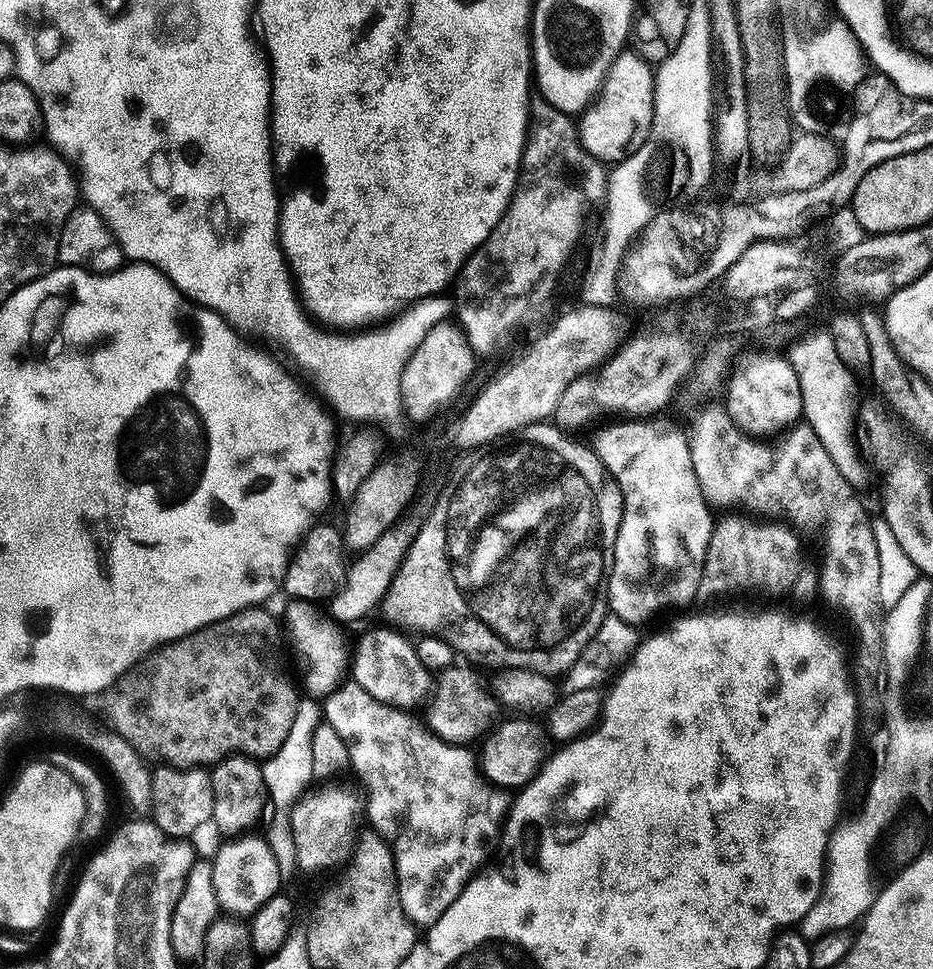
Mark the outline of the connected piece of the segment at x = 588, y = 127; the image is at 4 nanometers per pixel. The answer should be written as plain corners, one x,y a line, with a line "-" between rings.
625,50
614,58
595,100
578,120
580,144
595,160
616,165
650,140
655,80
653,65
648,65
638,53

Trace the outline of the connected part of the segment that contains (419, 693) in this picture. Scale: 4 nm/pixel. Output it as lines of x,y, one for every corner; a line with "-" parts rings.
372,628
369,632
362,633
360,641
356,644
356,653
353,656
351,653
350,656
350,676
352,672
351,679
358,686
362,686
362,690
366,690
366,694
376,695
378,702
386,702
395,708
410,710
420,699
423,701
429,695
432,676
430,669
422,666
416,653
415,643
411,639
408,641
403,636
403,634
405,635
403,631
400,632
391,632
388,628

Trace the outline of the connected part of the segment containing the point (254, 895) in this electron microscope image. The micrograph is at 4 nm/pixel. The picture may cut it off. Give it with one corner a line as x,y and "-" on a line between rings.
244,834
232,838
211,857
212,877
214,878
214,894
218,898
220,908
236,918
251,918
270,898
281,891
282,877
278,870
278,862
274,858
274,850
270,850
267,839
263,835
250,836

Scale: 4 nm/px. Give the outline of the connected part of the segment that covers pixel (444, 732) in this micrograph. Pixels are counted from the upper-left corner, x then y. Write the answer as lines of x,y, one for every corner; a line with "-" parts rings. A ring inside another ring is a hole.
453,666
437,673
434,685
427,699
425,725
436,736
449,744
461,746
470,741
481,739
493,725
493,718
498,711
496,699
484,687
482,688
477,676
468,668

